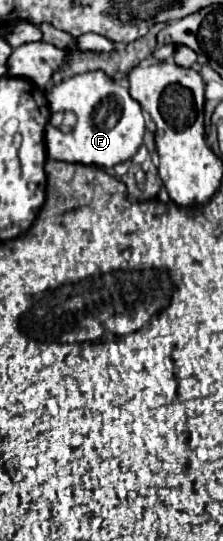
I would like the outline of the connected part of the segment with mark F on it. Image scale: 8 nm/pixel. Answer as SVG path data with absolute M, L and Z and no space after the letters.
M84 72L62 80L46 90L52 112L74 112L76 126L64 134L56 128L46 128L46 152L52 160L70 164L94 164L104 170L120 162L132 160L144 138L144 116L140 104L128 94L128 88L110 80L106 72Z

